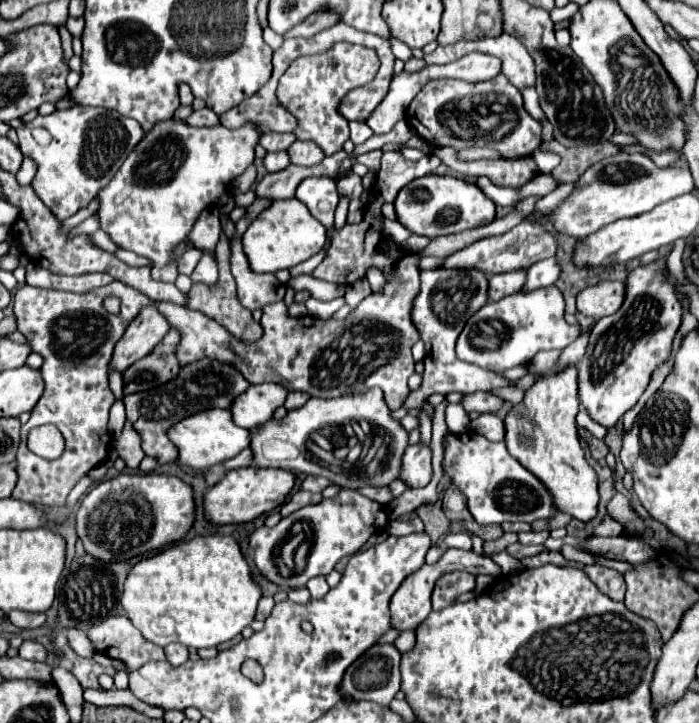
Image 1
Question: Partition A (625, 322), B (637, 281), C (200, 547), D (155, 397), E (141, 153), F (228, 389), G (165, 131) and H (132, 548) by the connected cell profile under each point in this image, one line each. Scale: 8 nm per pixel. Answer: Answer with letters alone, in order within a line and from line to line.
A B
C
D F
E G
H

